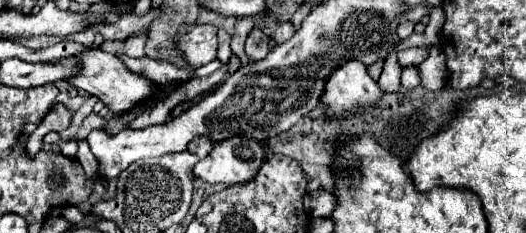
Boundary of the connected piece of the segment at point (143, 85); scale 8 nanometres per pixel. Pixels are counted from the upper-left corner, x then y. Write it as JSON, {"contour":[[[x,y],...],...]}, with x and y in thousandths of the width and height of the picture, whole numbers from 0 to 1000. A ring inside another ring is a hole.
{"contour":[[[169,210],[169,219],[162,219],[162,227],[146,236],[146,245],[154,253],[158,288],[154,288],[154,313],[146,330],[131,339],[131,356],[139,356],[143,373],[162,382],[169,408],[196,433],[196,451],[203,468],[211,468],[215,494],[234,494],[234,485],[249,476],[253,459],[298,416],[298,382],[283,339],[249,313],[234,279],[234,262],[226,245],[219,245],[219,236],[211,236],[211,227],[192,219],[192,210]]]}

